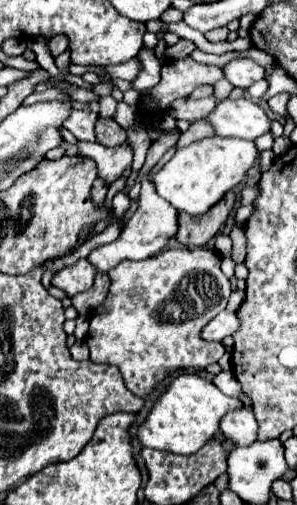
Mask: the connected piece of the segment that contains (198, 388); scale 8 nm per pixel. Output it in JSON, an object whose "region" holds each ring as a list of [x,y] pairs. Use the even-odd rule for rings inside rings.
{"region":[[[178,374],[154,402],[146,422],[138,426],[138,440],[146,448],[166,450],[172,454],[196,452],[218,432],[220,416],[238,406],[238,400],[224,396],[214,384],[210,384],[210,380],[198,374]]]}

